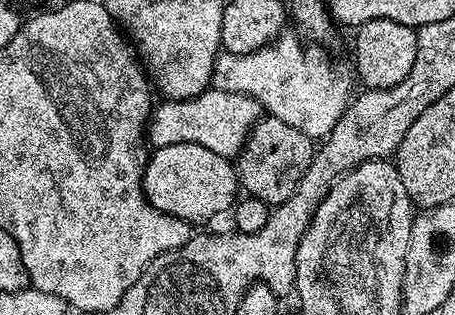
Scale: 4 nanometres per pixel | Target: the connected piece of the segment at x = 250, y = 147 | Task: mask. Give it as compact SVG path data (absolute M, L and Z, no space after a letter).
M270 115L260 116L247 135L247 142L237 158L237 172L242 192L256 197L272 207L287 201L297 187L301 175L309 167L316 151L312 138L306 137L297 127L281 123L281 119Z

